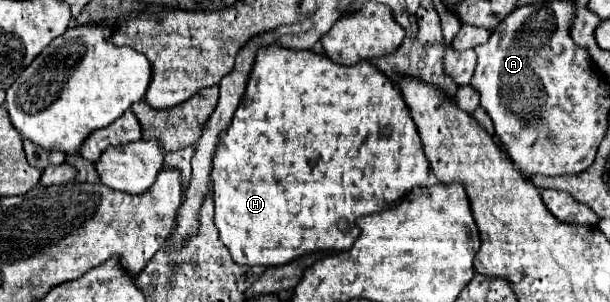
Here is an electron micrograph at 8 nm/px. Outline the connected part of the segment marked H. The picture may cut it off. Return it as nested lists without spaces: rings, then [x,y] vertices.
[[[277,45],[261,47],[257,51],[257,57],[255,57],[249,81],[247,81],[243,105],[245,107],[237,107],[233,121],[219,135],[219,143],[213,155],[213,171],[211,171],[215,225],[219,229],[221,241],[225,243],[233,259],[241,265],[267,265],[267,267],[285,265],[311,251],[323,251],[323,249],[345,251],[361,235],[361,229],[357,227],[359,217],[397,207],[405,199],[405,195],[411,193],[415,185],[425,185],[427,181],[429,161],[423,151],[423,143],[417,133],[417,127],[409,115],[409,107],[405,105],[401,91],[393,85],[393,81],[383,71],[379,71],[371,61],[359,61],[355,65],[339,65],[331,61],[325,53],[319,53],[313,49],[311,51],[291,51],[291,49],[277,47]]]

